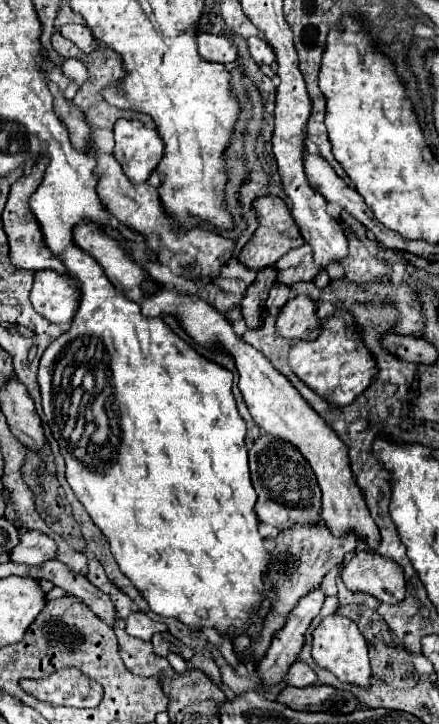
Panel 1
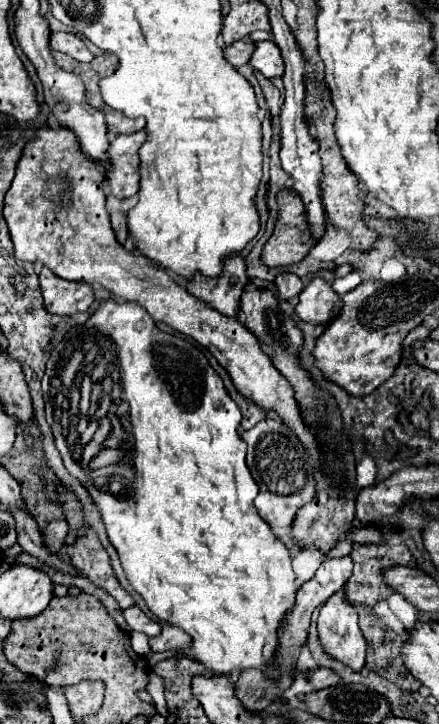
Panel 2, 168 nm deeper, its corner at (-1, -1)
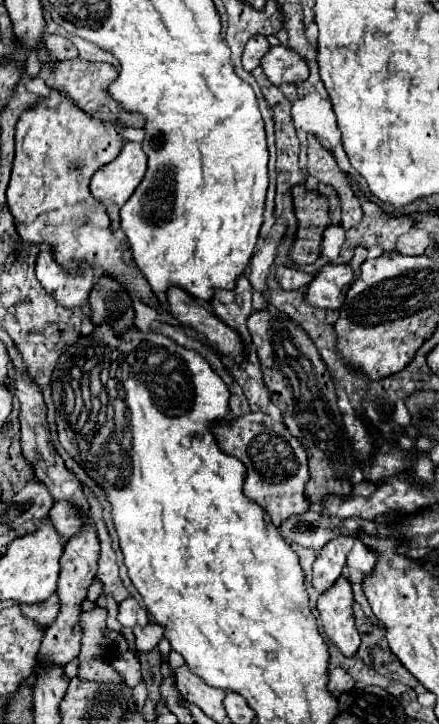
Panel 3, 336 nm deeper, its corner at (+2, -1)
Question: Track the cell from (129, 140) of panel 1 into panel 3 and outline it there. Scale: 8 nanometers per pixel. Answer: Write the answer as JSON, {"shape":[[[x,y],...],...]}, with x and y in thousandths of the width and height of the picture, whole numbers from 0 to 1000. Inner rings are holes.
{"shape":[[[285,196],[271,215],[207,243],[207,268],[221,276],[253,276],[280,285],[303,268],[303,260],[321,251],[321,243],[330,243],[330,232],[335,215],[321,199]]]}

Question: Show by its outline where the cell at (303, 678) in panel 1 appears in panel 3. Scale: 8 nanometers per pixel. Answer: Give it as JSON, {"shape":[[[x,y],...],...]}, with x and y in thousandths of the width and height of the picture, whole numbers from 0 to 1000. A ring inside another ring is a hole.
{"shape":[[[759,923],[749,925],[749,956],[754,959],[772,959],[772,956],[790,956],[809,948],[809,939],[781,925],[781,923]]]}

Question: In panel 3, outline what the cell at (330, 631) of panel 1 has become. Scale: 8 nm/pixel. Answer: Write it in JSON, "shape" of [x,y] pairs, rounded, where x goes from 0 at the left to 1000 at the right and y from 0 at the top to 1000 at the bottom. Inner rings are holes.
{"shape":[[[772,798],[745,818],[727,823],[722,843],[736,862],[736,873],[777,898],[781,906],[804,909],[822,884],[804,854],[800,807],[786,798]]]}

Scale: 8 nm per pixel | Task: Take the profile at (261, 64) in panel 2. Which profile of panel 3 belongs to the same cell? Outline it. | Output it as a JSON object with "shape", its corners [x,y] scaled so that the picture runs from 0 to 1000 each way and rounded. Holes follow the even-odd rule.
{"shape":[[[617,64],[613,72],[595,80],[595,94],[617,116],[654,116],[654,113],[686,113],[704,105],[699,88],[667,72],[645,64]]]}

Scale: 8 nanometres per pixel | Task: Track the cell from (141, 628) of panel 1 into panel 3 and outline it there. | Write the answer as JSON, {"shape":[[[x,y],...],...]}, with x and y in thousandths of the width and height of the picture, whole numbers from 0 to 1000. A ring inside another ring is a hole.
{"shape":[[[289,826],[271,834],[271,851],[267,856],[280,862],[280,865],[335,865],[339,862],[339,854],[335,854],[335,845],[330,840],[321,840],[303,826]]]}

